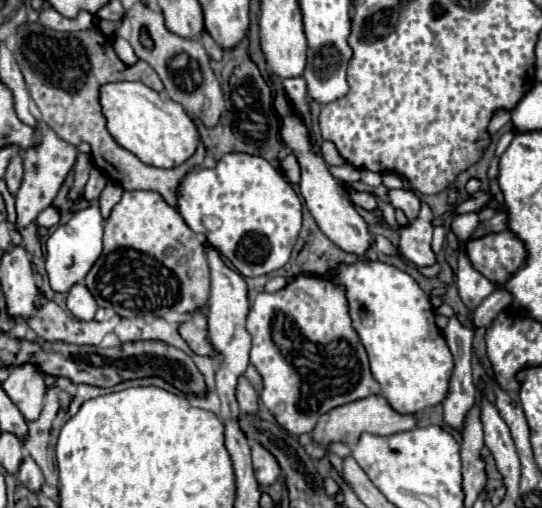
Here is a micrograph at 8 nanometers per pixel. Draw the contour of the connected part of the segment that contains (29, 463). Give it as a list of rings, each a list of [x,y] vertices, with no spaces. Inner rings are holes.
[[[25,456],[17,478],[29,492],[39,492],[43,488],[43,472],[39,470],[39,466],[31,456]]]

